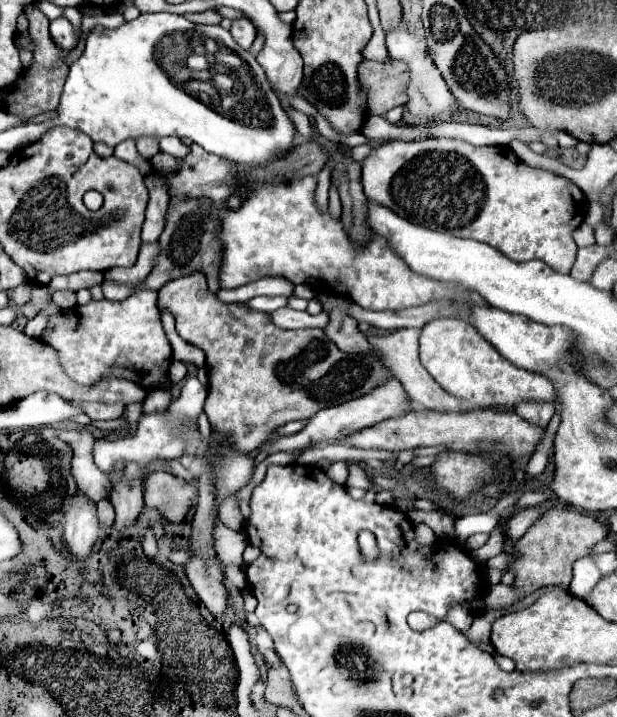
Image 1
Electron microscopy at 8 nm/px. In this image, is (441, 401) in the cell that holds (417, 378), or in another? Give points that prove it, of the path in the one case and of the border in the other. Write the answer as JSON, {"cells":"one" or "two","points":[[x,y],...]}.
{"cells":"one","points":[[428,390]]}

